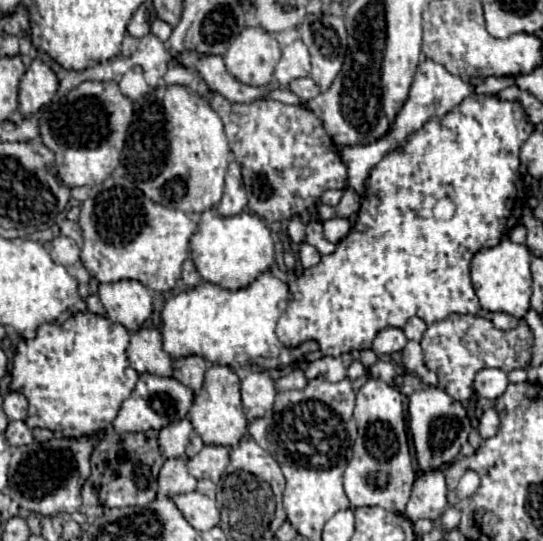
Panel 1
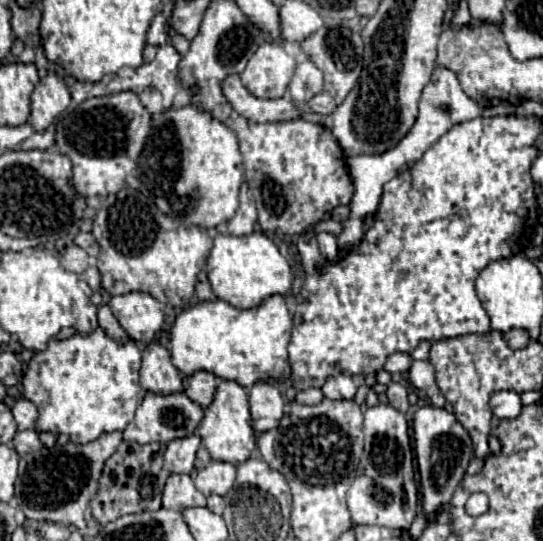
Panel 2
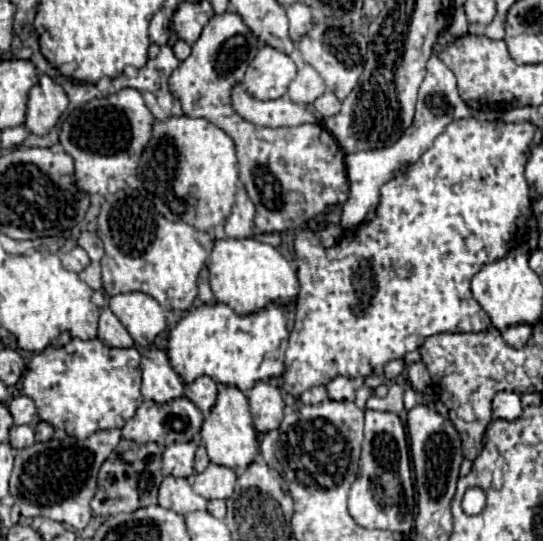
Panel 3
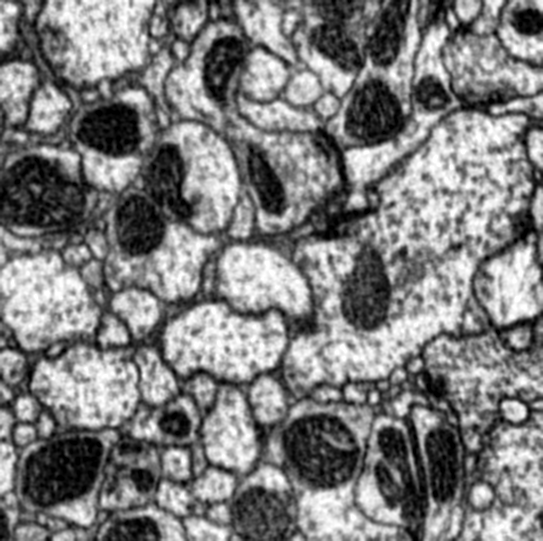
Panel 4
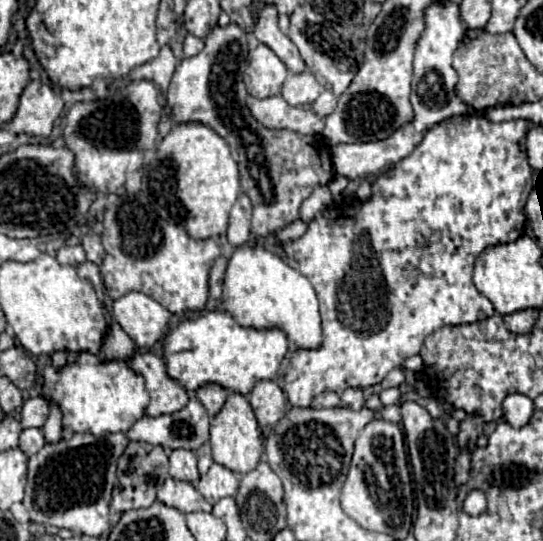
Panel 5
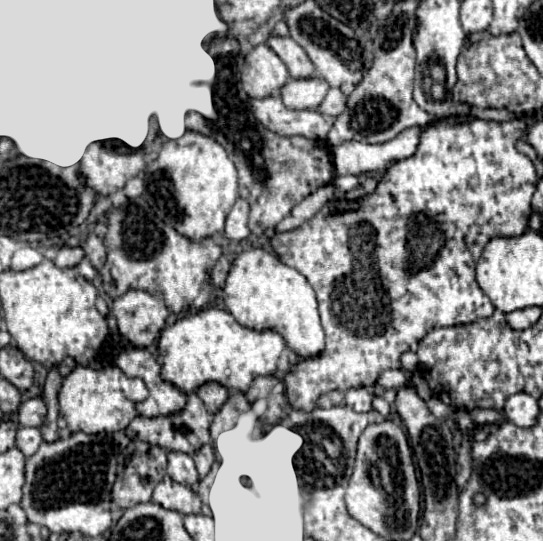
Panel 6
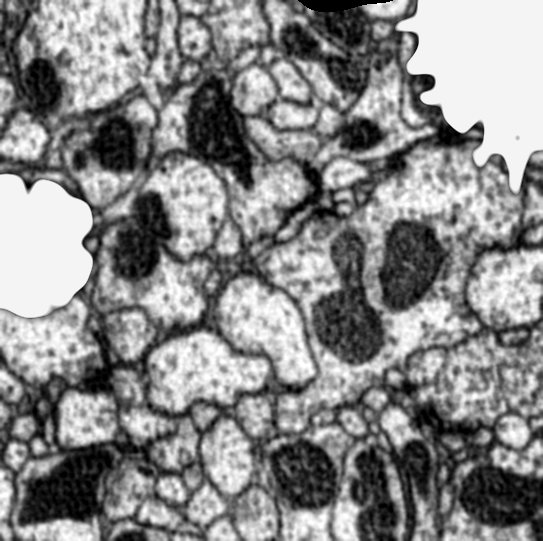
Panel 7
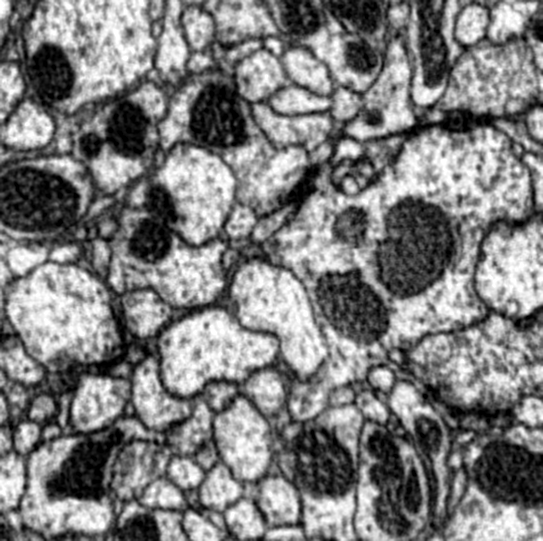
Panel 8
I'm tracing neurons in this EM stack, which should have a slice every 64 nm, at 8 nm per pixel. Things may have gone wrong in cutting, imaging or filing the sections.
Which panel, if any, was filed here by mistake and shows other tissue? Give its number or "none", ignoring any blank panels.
none

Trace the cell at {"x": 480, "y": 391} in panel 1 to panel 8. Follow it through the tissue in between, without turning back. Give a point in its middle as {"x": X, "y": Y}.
{"x": 531, "y": 411}

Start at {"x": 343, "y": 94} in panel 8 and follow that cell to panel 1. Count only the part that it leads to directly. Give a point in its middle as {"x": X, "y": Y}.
{"x": 305, "y": 88}

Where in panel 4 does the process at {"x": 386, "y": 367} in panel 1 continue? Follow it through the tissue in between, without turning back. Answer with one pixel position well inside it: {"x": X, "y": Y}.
{"x": 406, "y": 399}

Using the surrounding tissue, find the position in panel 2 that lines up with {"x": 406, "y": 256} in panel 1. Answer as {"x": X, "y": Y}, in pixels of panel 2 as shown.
{"x": 417, "y": 274}

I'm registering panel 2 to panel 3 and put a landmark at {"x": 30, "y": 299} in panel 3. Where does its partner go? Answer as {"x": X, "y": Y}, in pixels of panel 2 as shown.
{"x": 29, "y": 300}

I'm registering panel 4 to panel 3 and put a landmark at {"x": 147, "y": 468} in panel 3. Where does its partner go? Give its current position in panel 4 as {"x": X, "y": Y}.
{"x": 145, "y": 468}

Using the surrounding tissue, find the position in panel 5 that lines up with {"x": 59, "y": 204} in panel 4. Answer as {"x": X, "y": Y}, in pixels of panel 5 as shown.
{"x": 50, "y": 205}

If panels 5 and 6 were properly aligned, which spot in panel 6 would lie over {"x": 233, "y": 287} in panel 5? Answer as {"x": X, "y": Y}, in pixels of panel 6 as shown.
{"x": 231, "y": 283}

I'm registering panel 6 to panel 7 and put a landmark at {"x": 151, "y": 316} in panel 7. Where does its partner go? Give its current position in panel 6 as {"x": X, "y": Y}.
{"x": 162, "y": 300}

